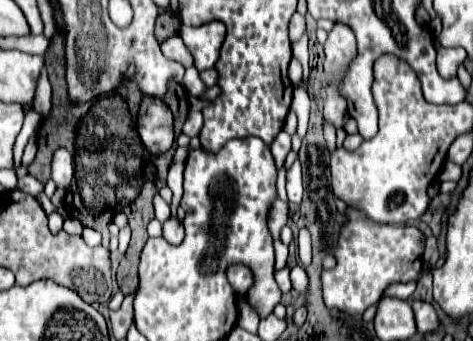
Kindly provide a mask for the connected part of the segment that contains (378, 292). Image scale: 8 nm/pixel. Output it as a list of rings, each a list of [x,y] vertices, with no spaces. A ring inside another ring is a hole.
[[[346,208],[346,224],[340,228],[340,238],[334,248],[336,268],[322,270],[322,298],[326,308],[336,308],[346,314],[362,314],[368,306],[376,304],[386,288],[390,284],[398,282],[418,282],[418,276],[422,272],[422,252],[424,252],[426,236],[416,226],[394,226],[394,224],[382,224],[366,218],[366,214],[358,208]],[[374,238],[382,238],[378,244]]]

